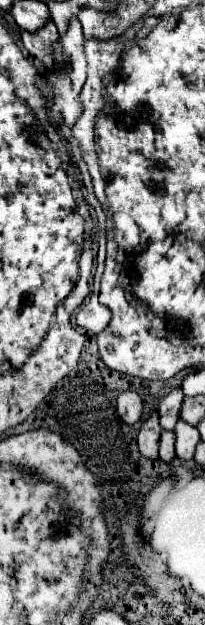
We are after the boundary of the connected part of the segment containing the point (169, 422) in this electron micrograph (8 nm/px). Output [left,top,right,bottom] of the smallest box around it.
[158,389,182,431]

